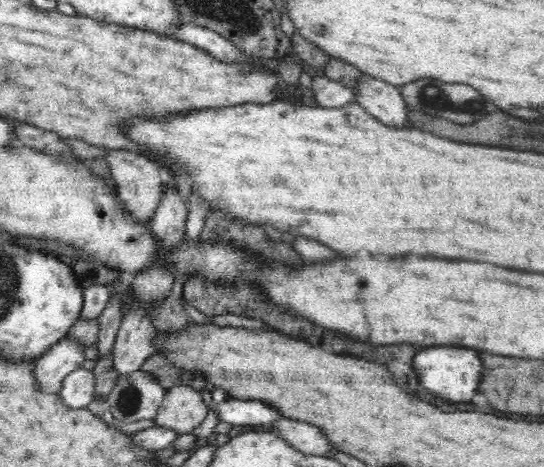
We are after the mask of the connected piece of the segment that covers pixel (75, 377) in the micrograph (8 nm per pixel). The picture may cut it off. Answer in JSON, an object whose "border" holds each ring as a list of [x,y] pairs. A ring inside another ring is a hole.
{"border":[[[78,368],[65,378],[59,391],[59,398],[66,407],[82,409],[95,398],[95,377],[93,370]]]}

